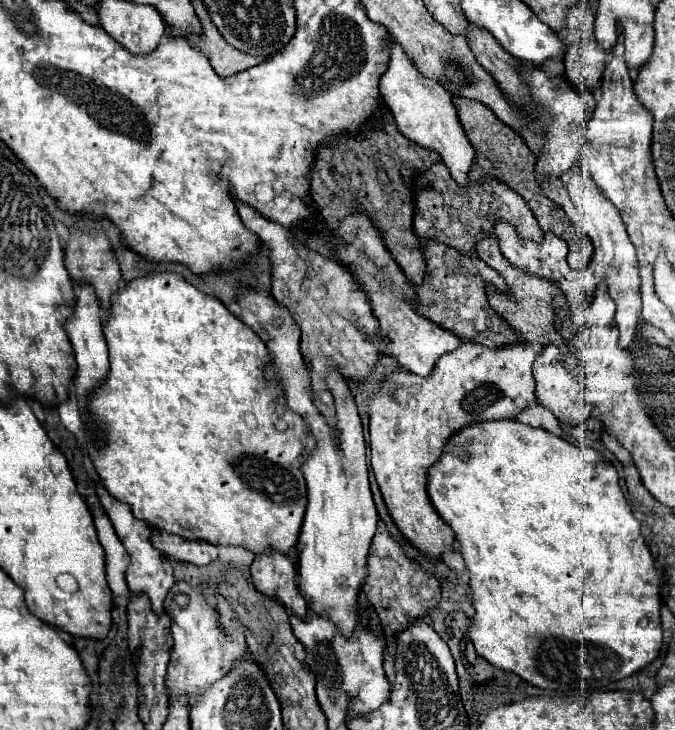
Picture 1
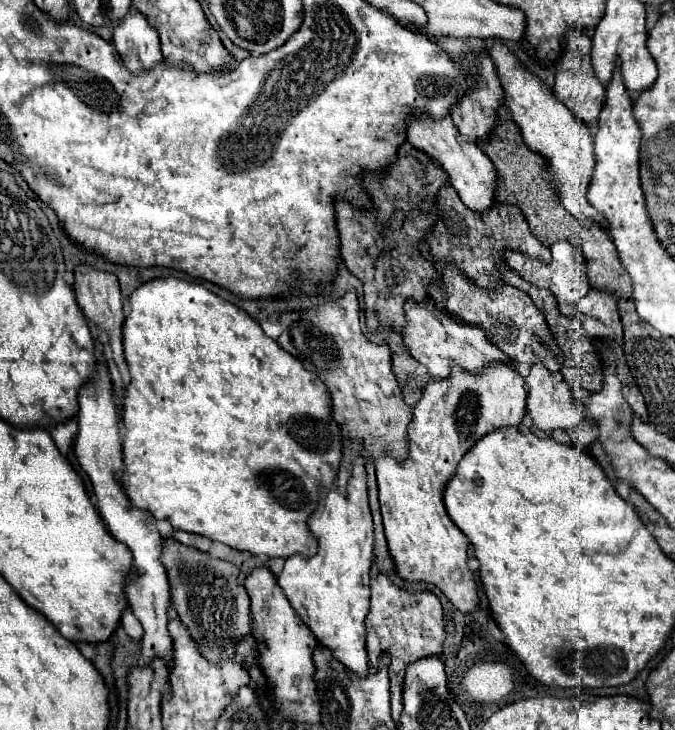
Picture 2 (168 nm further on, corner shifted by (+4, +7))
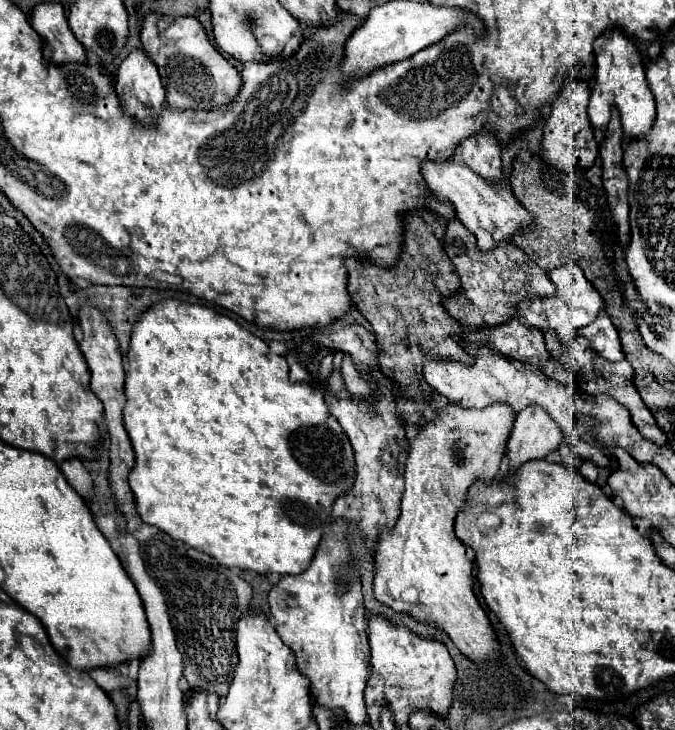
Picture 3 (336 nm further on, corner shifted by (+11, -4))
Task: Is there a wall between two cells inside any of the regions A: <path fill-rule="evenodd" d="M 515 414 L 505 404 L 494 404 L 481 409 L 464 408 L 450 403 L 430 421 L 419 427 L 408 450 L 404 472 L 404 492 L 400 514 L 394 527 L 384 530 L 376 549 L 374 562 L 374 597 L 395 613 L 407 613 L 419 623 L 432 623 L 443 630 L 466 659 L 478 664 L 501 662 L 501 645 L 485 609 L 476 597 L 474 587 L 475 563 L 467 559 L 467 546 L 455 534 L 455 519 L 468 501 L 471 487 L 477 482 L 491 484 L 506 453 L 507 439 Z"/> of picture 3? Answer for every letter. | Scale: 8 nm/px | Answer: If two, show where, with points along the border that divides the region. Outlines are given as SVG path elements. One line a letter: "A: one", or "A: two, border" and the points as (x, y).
A: one

